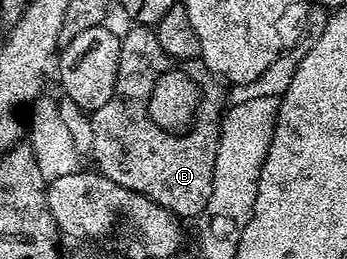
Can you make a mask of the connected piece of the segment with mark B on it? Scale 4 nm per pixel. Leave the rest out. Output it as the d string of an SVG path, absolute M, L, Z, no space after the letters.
M132 26L128 33L120 36L120 57L118 58L118 78L114 82L114 94L110 94L110 102L97 112L91 113L93 124L93 146L91 159L96 159L95 171L110 178L118 186L126 186L126 190L142 194L158 206L173 212L178 218L184 216L199 217L201 210L210 202L210 194L214 186L214 166L220 141L220 121L226 108L226 88L207 68L197 66L191 69L191 76L200 85L200 105L198 106L198 123L190 133L182 133L178 138L167 135L154 124L150 118L149 89L154 88L158 74L169 71L170 61L166 53L158 46L155 31L148 26Z

